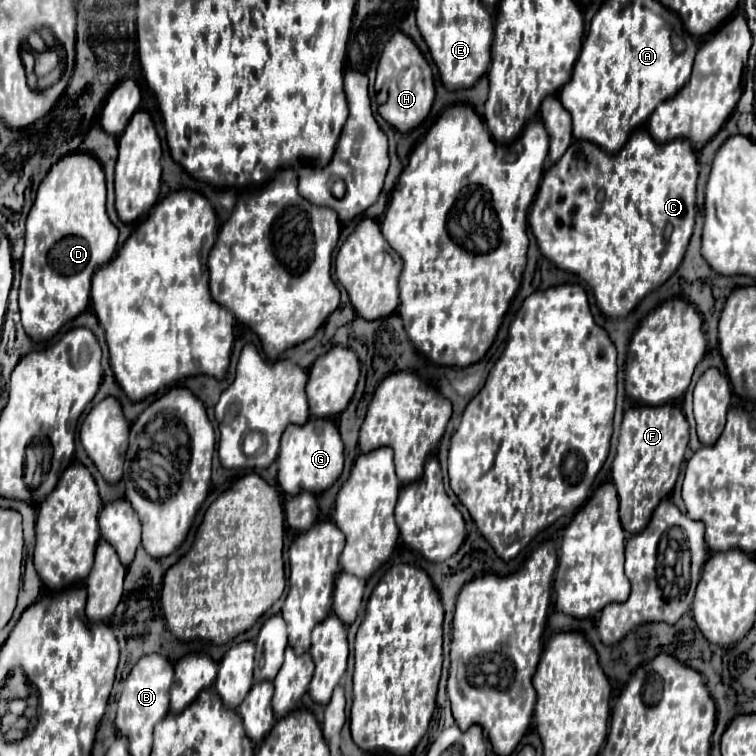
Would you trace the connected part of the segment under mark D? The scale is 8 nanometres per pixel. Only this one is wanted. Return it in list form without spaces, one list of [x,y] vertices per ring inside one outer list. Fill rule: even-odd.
[[[89,154],[61,158],[37,190],[27,218],[19,288],[21,324],[33,342],[49,340],[65,322],[87,310],[91,276],[115,256],[119,230],[105,212],[105,196],[103,168]]]

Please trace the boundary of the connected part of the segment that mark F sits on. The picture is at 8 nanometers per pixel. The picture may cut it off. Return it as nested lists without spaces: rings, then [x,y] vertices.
[[[639,406],[625,412],[611,476],[621,504],[621,526],[627,534],[639,534],[649,524],[659,502],[671,494],[685,460],[687,442],[689,424],[677,406]]]

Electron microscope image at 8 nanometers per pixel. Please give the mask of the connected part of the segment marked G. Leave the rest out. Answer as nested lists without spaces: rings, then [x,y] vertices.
[[[309,418],[305,426],[287,426],[279,450],[279,486],[287,496],[301,492],[321,494],[331,488],[343,472],[343,442],[333,420]]]

